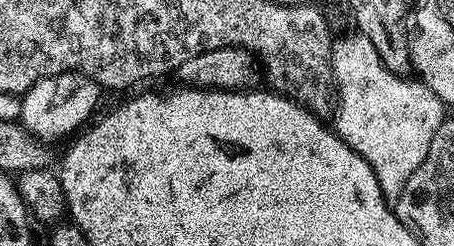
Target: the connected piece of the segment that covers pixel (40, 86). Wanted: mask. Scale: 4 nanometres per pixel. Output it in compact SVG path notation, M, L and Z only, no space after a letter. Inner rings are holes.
M68 72L40 79L21 96L18 121L26 132L41 141L71 136L86 123L84 121L98 103L98 94L100 91L96 84L79 73Z

